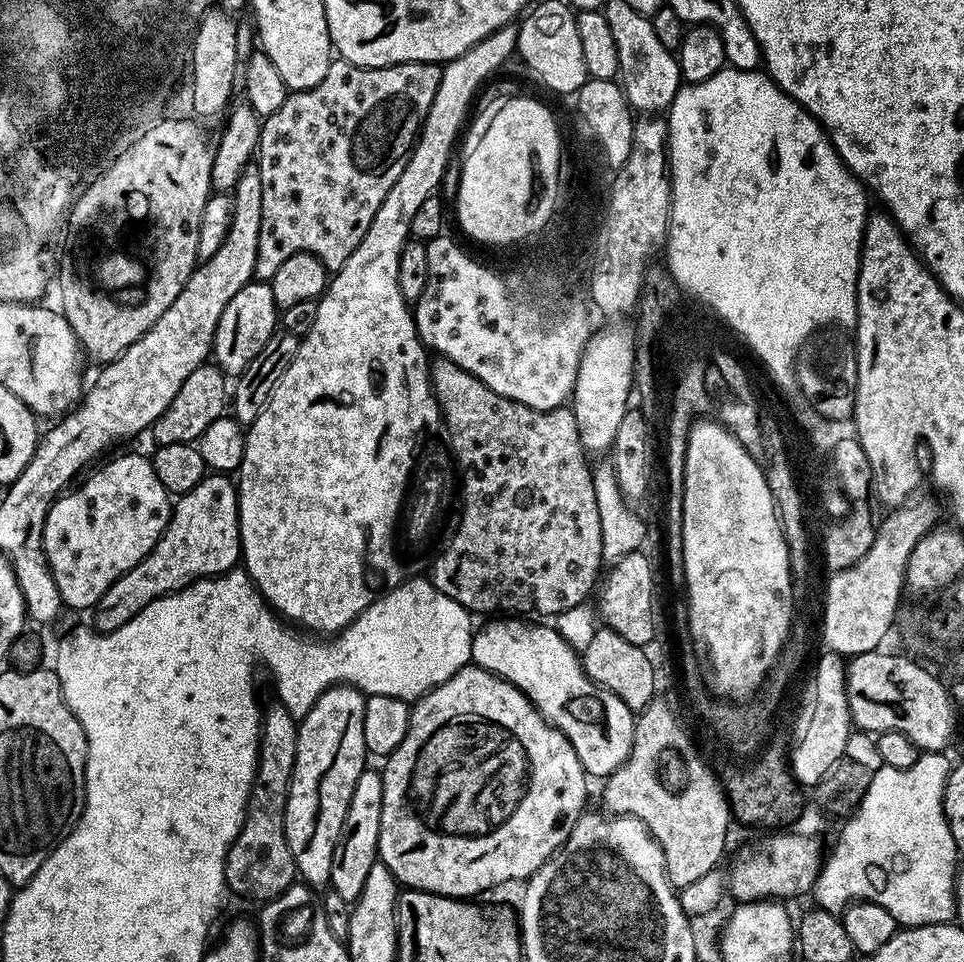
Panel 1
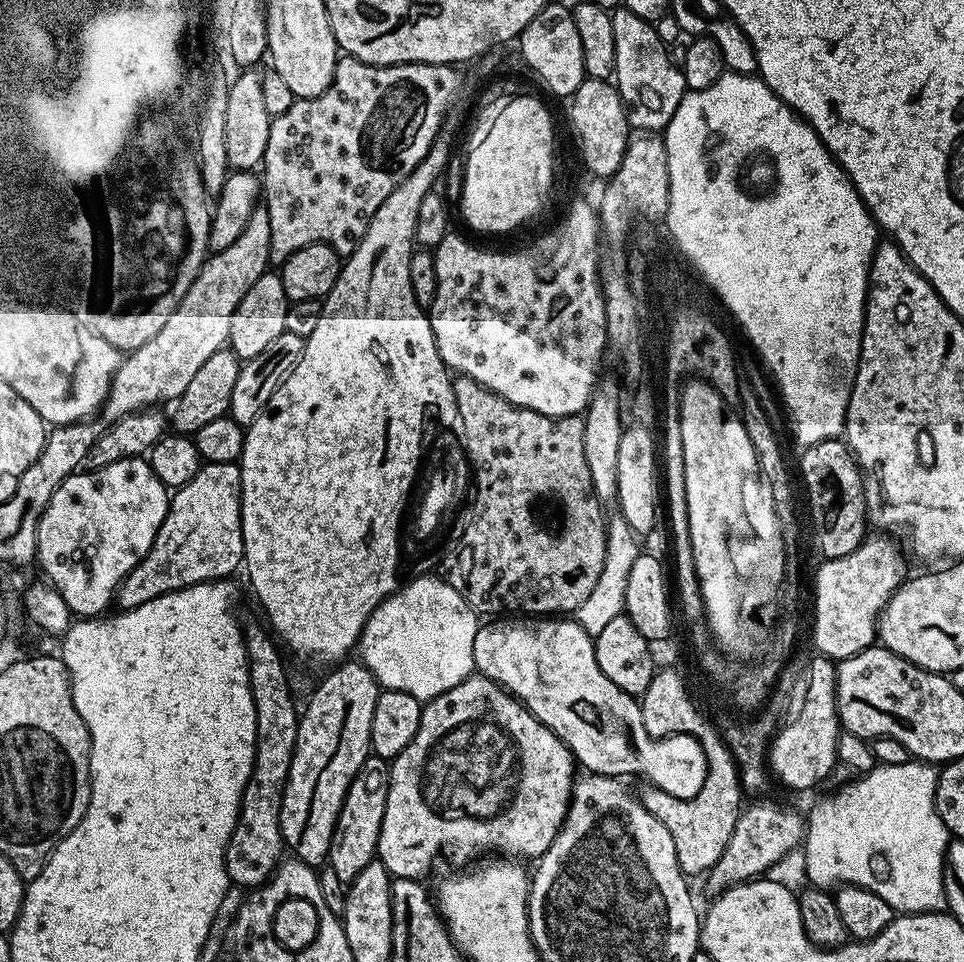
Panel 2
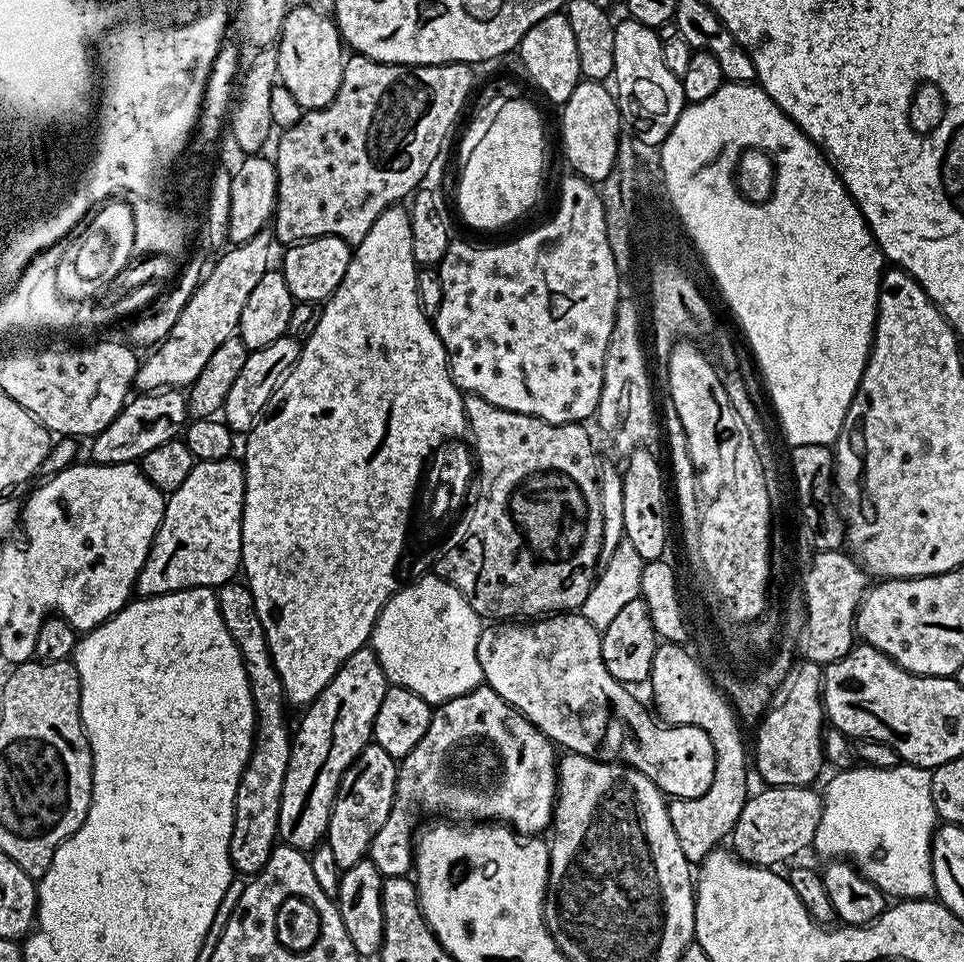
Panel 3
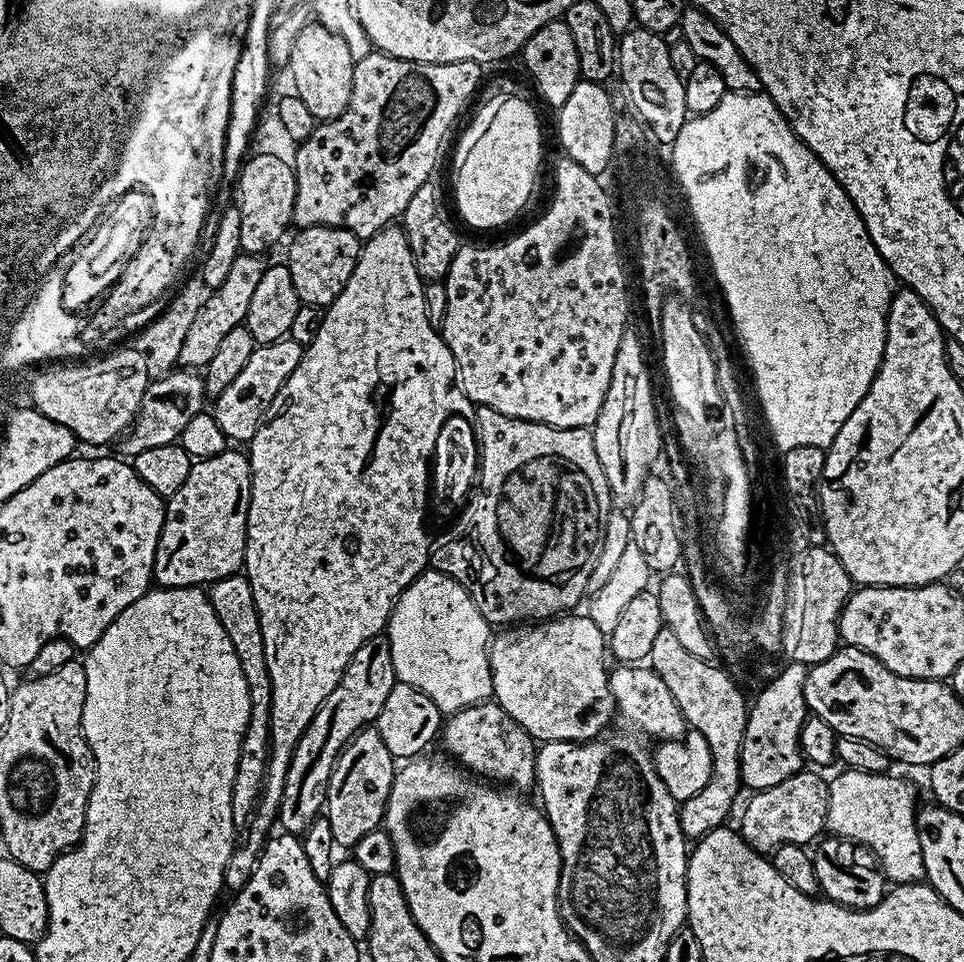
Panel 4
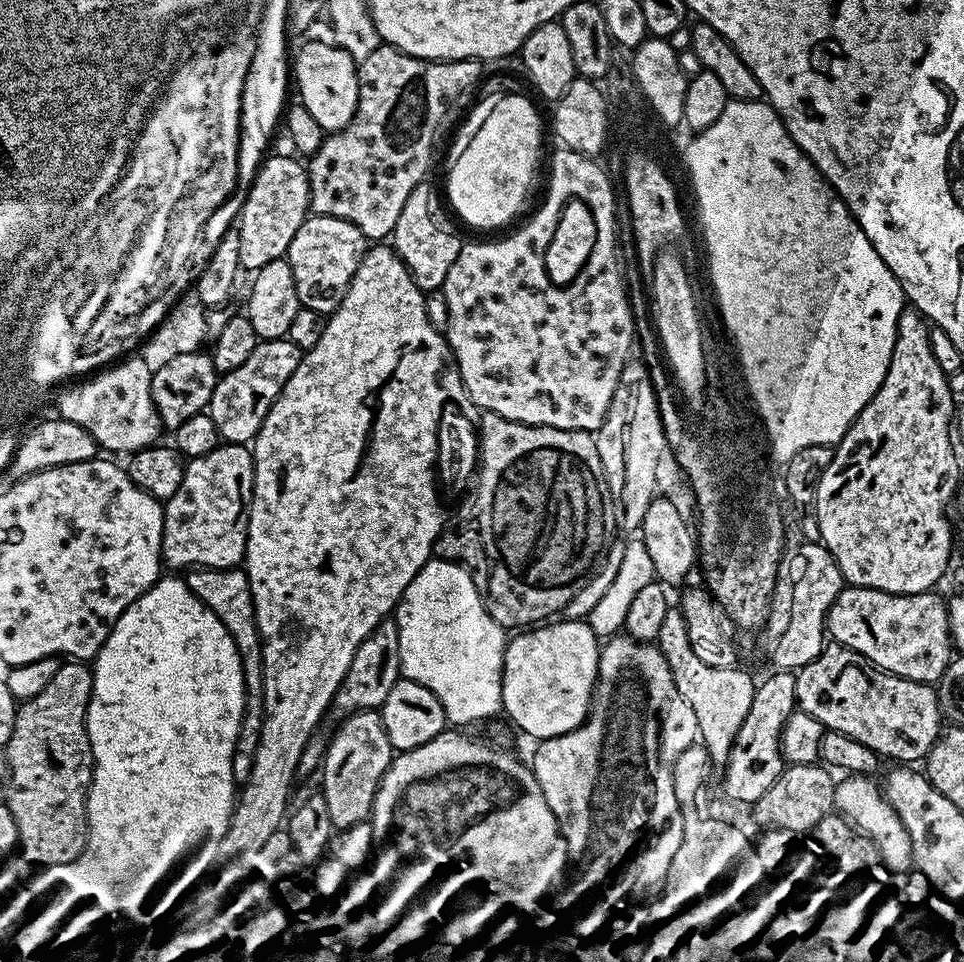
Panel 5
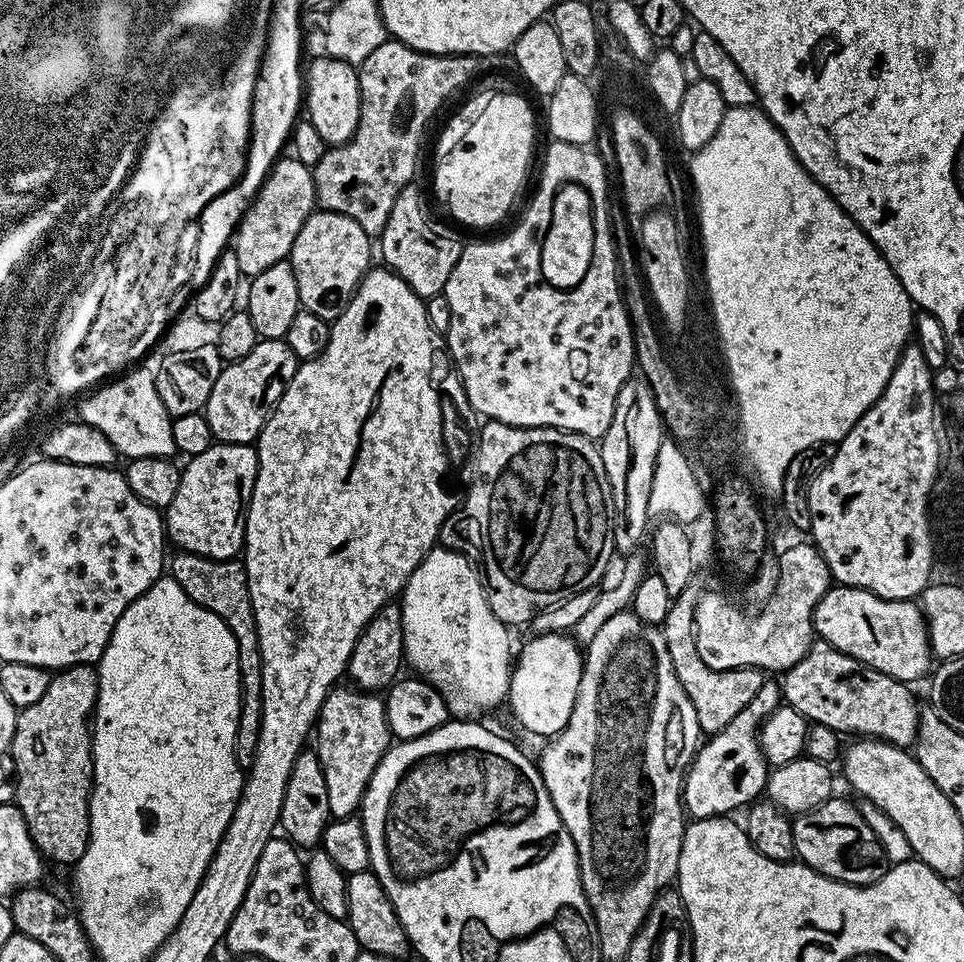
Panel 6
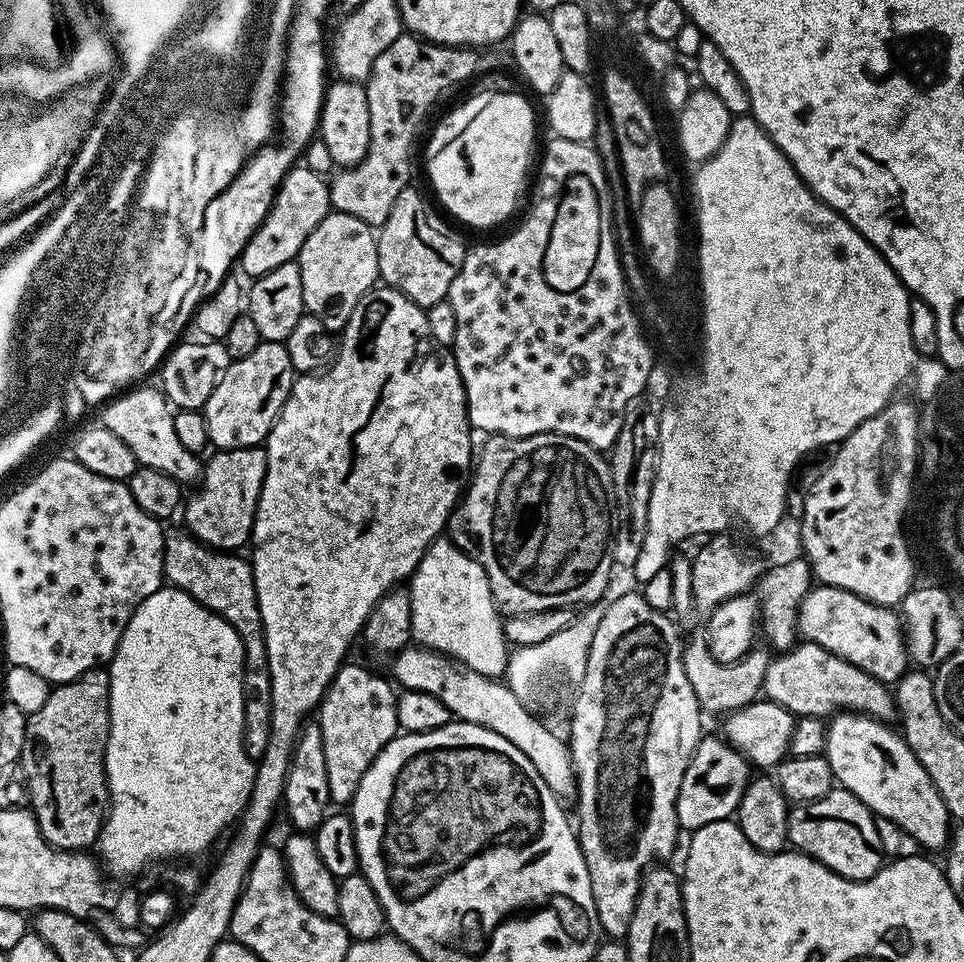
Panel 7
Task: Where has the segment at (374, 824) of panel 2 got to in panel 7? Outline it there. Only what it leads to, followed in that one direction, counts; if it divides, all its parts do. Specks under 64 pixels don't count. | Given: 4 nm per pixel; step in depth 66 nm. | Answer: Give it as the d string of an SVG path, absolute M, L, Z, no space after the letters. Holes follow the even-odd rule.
M345 663L328 684L318 705L318 723L322 730L322 754L326 754L326 778L330 782L332 804L351 805L358 786L370 770L374 758L398 735L397 689L387 679L360 664Z

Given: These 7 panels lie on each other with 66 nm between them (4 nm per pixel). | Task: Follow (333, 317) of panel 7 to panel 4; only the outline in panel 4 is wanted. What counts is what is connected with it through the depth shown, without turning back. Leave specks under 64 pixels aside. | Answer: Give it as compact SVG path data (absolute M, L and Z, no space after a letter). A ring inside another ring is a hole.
M310 226L299 229L295 234L297 236L288 248L286 263L290 270L290 278L294 278L294 290L298 298L305 304L332 304L334 298L342 294L346 282L350 282L350 274L354 274L362 241L350 230L330 226Z

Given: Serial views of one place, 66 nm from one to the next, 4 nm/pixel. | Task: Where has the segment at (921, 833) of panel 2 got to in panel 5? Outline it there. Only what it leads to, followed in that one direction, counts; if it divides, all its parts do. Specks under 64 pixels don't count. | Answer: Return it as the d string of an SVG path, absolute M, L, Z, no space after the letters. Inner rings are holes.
M848 774L843 779L844 781L840 780L836 785L835 811L845 820L851 820L864 835L869 836L874 841L889 872L893 874L907 873L914 864L910 834L906 830L902 818L896 813L895 806L882 791L881 785L879 788L872 781L875 779L864 774L857 776Z

